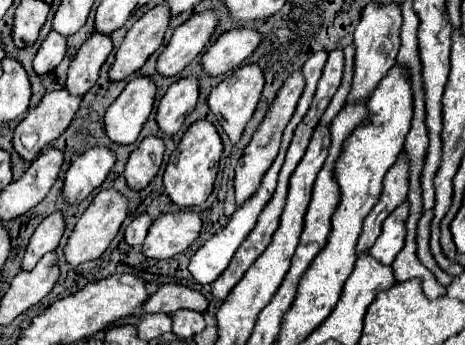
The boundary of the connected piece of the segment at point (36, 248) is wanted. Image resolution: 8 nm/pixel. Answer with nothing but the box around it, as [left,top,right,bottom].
[21,212,65,270]

